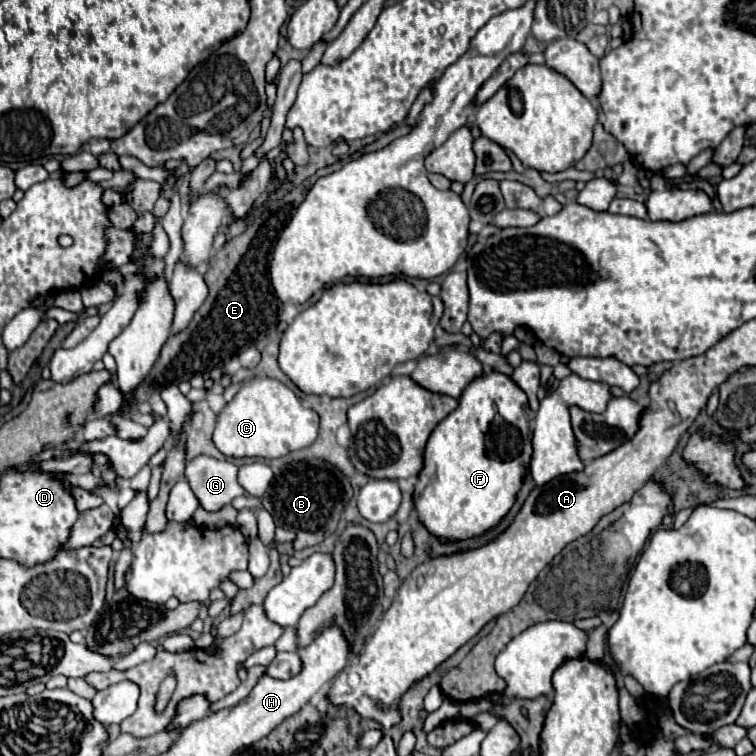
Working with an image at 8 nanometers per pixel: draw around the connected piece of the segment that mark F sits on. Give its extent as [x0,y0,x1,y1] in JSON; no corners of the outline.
[412,372,532,544]

